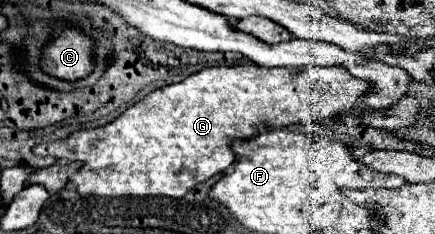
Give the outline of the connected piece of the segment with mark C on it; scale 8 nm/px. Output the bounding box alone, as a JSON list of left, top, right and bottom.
[41,30,93,82]

